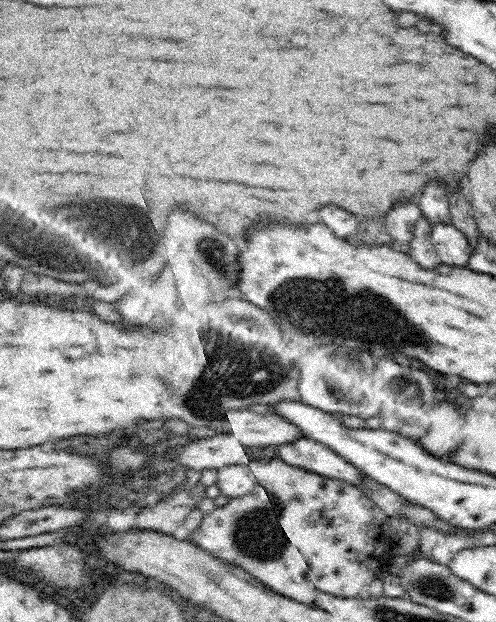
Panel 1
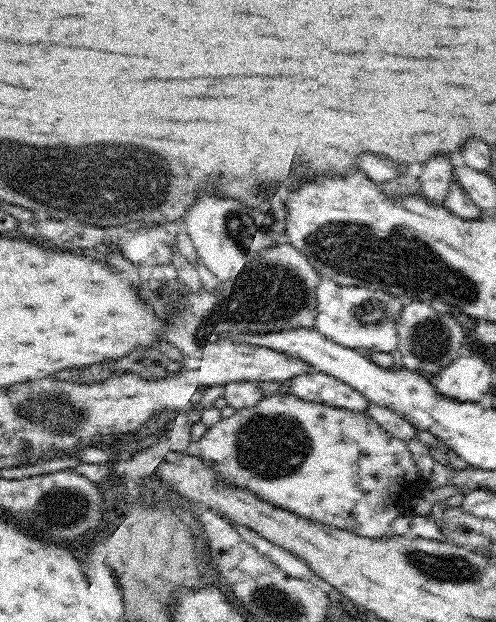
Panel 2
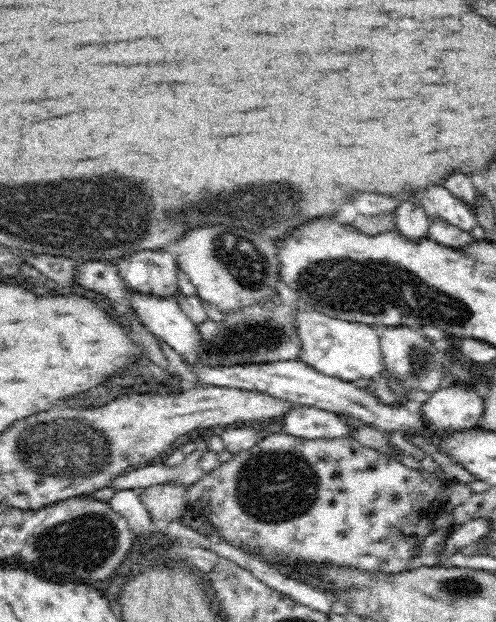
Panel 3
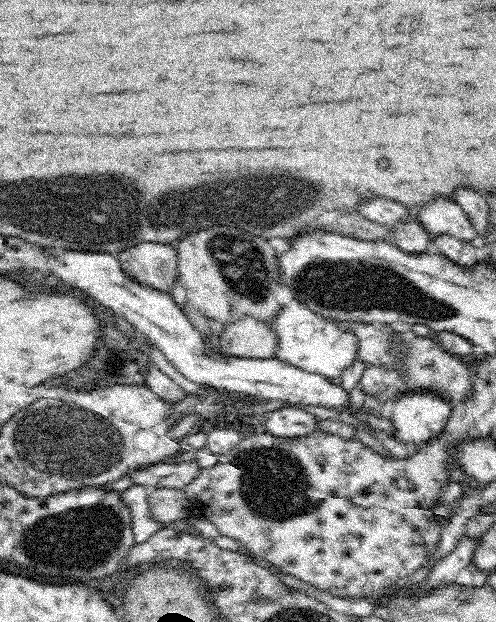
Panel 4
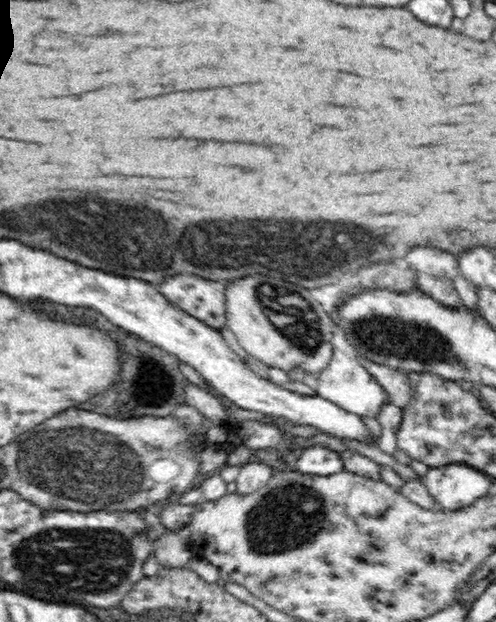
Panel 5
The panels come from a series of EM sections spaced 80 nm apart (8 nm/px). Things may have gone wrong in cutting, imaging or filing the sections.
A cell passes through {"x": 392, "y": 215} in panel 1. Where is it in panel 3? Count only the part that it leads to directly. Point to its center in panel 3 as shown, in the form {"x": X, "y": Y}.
{"x": 412, "y": 221}

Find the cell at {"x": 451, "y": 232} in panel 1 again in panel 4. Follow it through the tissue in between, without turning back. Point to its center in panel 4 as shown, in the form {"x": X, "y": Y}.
{"x": 442, "y": 217}

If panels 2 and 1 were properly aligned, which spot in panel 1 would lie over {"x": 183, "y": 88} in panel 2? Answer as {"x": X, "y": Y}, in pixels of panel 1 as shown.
{"x": 155, "y": 119}

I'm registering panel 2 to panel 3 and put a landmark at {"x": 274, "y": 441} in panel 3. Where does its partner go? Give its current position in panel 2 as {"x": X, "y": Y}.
{"x": 272, "y": 398}

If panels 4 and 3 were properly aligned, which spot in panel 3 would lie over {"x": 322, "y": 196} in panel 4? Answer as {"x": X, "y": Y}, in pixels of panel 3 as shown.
{"x": 325, "y": 195}

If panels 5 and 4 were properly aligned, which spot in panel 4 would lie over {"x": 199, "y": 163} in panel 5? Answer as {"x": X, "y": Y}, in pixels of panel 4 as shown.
{"x": 152, "y": 133}

